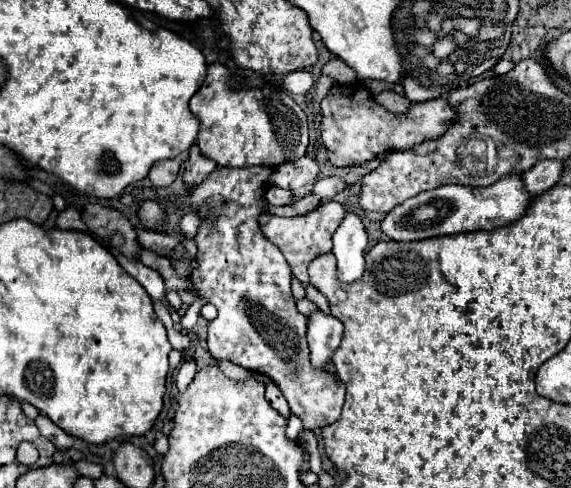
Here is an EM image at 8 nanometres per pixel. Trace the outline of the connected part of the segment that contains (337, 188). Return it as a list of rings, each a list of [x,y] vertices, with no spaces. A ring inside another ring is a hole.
[[[329,176],[329,178],[323,178],[319,182],[315,182],[313,186],[313,194],[317,194],[321,200],[325,198],[333,198],[335,194],[339,194],[343,188],[347,188],[349,184],[343,180],[343,178],[337,178],[337,176]]]

